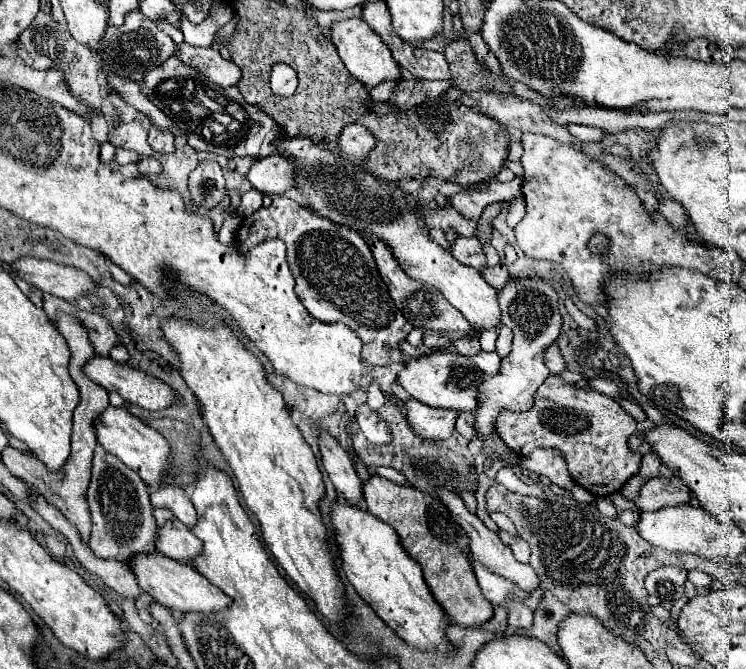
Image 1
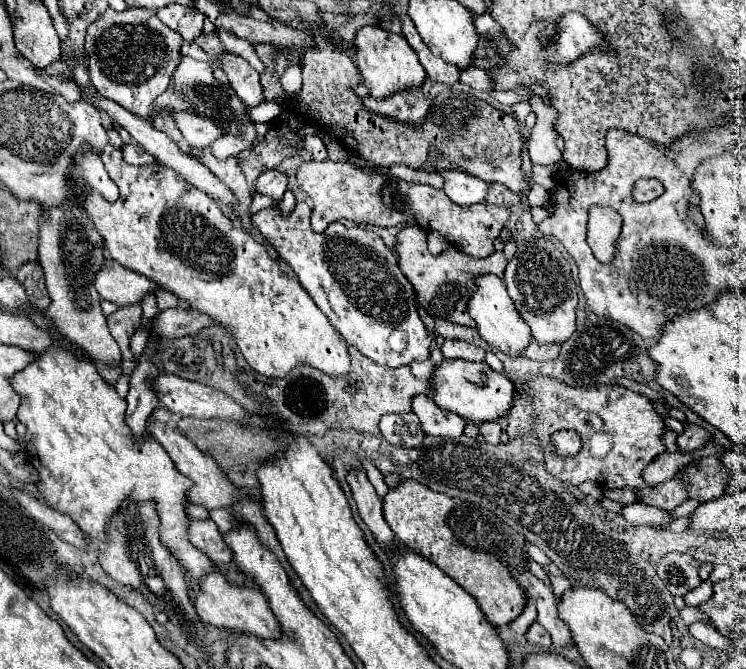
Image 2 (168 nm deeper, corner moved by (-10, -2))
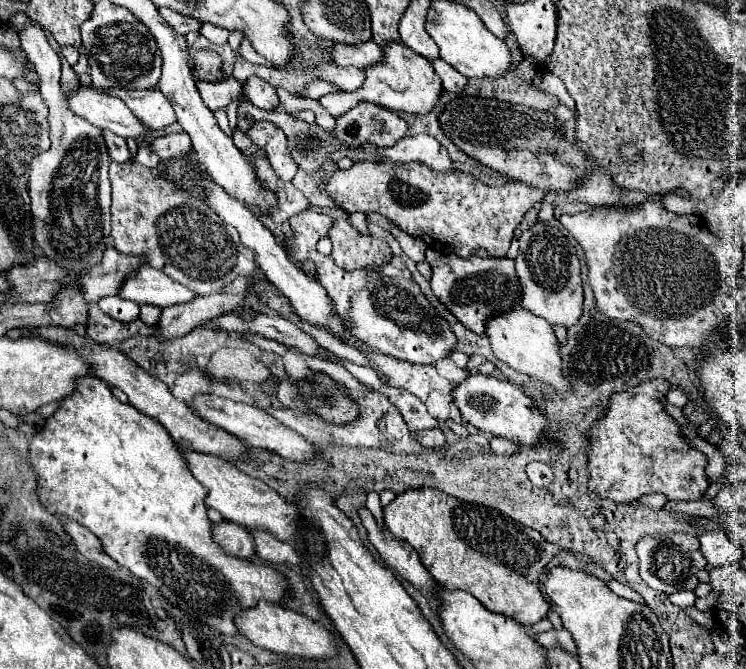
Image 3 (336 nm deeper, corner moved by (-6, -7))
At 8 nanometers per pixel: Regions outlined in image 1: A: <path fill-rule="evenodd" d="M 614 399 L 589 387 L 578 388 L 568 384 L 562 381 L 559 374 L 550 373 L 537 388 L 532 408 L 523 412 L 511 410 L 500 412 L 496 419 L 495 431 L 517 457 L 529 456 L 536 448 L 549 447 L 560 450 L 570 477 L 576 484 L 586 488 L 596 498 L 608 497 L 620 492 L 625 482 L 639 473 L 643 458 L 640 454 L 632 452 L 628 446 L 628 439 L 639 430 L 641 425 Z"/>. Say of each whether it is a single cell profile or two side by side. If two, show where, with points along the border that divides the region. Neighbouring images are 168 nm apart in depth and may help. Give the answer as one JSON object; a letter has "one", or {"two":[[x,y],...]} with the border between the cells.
{"A":"one"}

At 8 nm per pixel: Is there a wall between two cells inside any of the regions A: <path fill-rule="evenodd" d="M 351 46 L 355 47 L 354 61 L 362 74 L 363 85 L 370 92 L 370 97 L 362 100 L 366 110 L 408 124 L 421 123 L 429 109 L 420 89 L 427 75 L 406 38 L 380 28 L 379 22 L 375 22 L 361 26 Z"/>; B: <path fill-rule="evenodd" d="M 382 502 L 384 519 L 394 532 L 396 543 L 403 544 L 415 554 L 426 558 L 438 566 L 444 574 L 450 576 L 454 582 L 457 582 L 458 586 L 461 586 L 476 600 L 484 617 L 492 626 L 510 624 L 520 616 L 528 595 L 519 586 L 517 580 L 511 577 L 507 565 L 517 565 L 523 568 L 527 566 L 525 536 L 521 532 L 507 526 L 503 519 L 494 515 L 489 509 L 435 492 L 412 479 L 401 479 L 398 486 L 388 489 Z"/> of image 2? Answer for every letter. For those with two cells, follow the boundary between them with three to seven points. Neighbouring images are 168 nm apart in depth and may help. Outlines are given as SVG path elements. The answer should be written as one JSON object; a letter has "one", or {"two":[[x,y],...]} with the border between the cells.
{"A":{"two":[[419,87],[411,85],[385,97],[370,97]]},"B":"one"}

